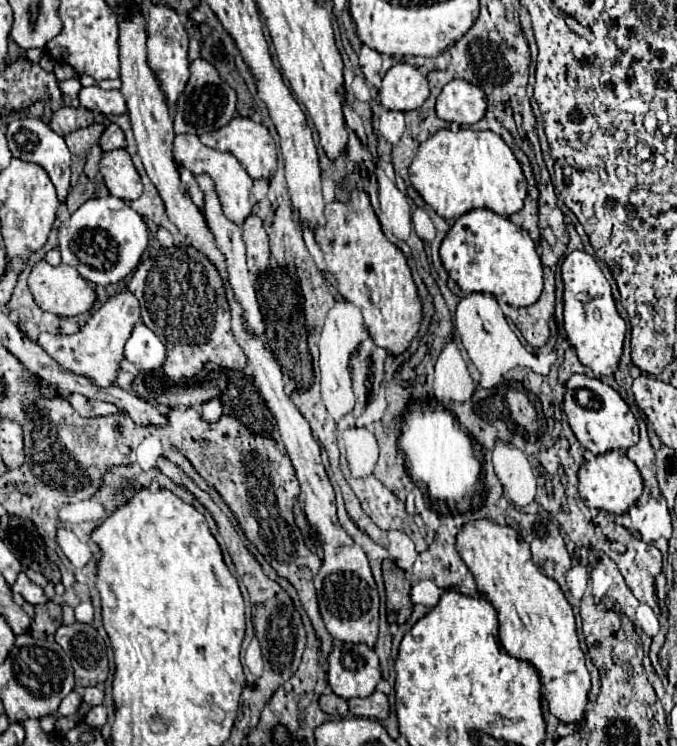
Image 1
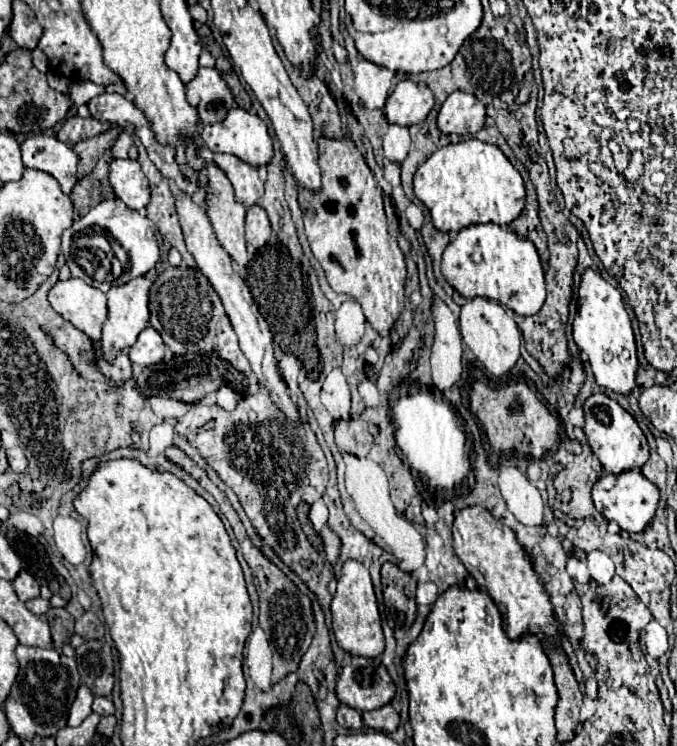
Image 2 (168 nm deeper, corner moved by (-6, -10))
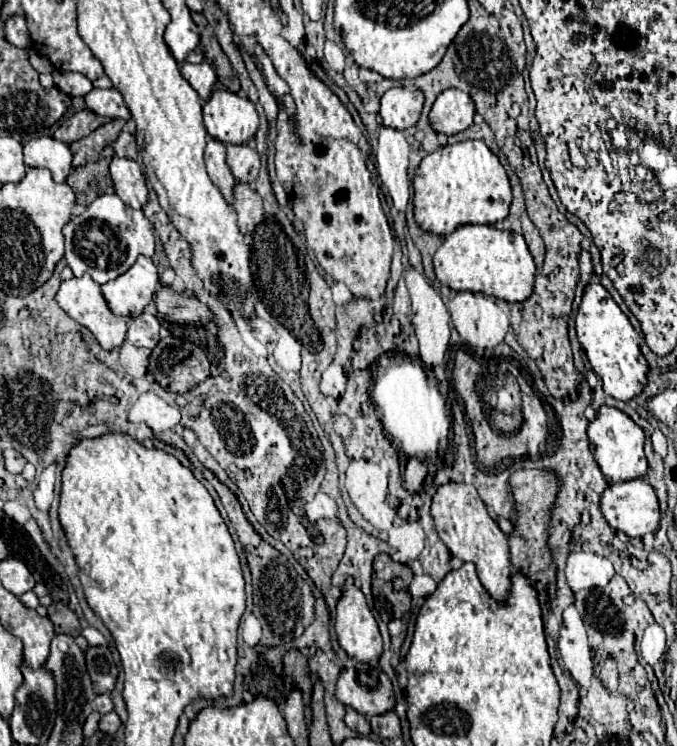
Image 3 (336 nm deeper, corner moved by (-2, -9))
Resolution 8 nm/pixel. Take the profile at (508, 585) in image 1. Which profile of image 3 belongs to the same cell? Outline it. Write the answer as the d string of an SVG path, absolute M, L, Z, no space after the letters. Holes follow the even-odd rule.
M448 483L442 485L432 501L432 517L440 539L446 543L450 553L462 561L472 561L476 565L478 577L490 597L504 605L508 601L508 593L512 587L512 561L508 537L502 533L498 523L490 517L486 505L478 497L476 489L466 483Z

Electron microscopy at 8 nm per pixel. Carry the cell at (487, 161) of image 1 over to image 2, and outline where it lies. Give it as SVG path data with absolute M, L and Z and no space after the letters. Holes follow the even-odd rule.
M476 138L436 150L416 170L414 194L430 210L432 224L440 232L458 232L480 222L500 226L510 224L520 216L526 202L524 182L518 170L498 146L480 142Z

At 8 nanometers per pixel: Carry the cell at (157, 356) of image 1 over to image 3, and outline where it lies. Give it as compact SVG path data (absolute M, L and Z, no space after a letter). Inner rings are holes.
M146 311L140 317L136 317L136 319L130 321L126 341L130 341L134 347L154 349L158 345L158 341L160 341L158 331L160 331L160 323L158 323L156 315L152 315L150 311Z

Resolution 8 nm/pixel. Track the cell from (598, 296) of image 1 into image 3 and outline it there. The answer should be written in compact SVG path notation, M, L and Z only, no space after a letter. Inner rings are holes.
M598 281L590 283L584 289L584 295L576 313L576 333L578 333L578 341L582 349L588 355L588 361L594 373L602 379L602 387L606 395L628 403L630 399L642 393L646 385L648 363L640 351L638 333L634 331L624 311L614 303L612 295Z

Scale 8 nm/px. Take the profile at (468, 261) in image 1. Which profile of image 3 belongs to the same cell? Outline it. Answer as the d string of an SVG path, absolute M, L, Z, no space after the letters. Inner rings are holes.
M462 225L450 233L434 253L436 279L454 291L484 293L508 303L524 301L532 295L536 265L520 233L500 231L494 225Z

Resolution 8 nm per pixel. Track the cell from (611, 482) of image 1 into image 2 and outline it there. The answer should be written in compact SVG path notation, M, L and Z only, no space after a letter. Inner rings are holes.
M638 468L636 470L628 470L622 474L602 474L600 482L596 482L596 486L592 488L592 498L594 498L594 506L596 510L612 522L618 522L622 530L630 532L630 534L638 534L642 532L654 518L654 512L658 508L658 488L656 484L652 484Z

